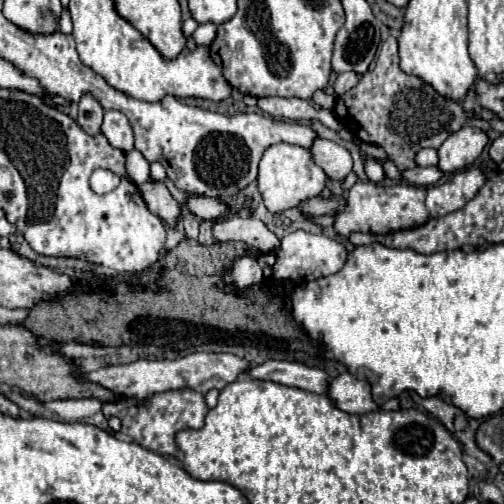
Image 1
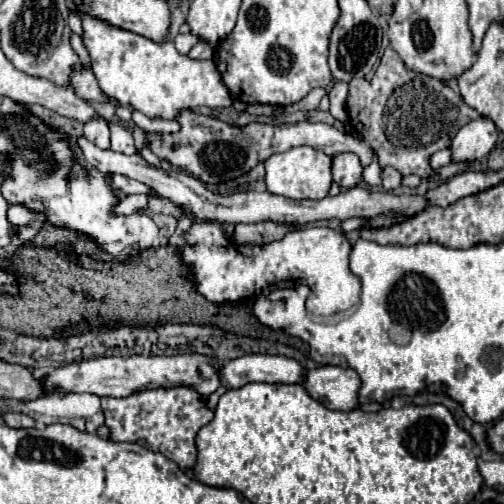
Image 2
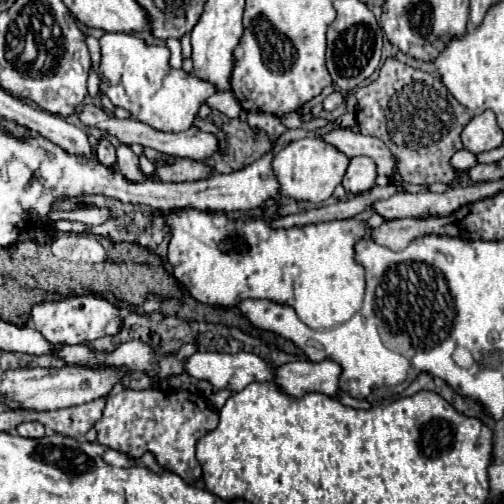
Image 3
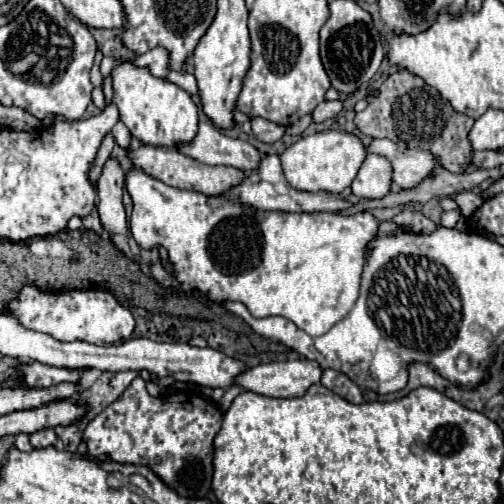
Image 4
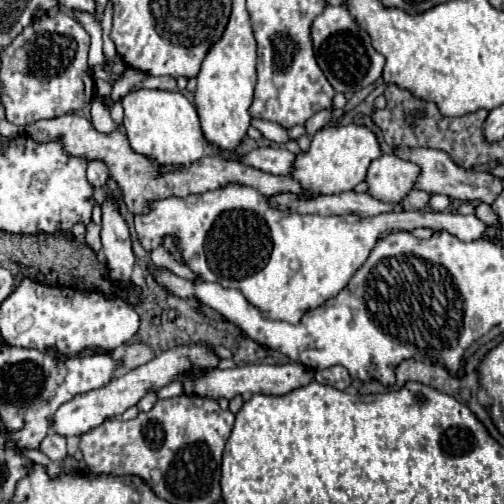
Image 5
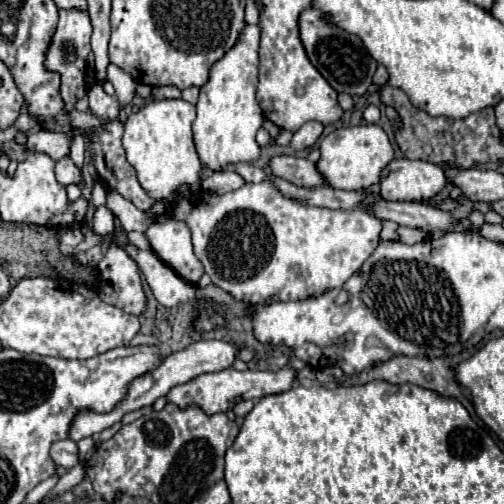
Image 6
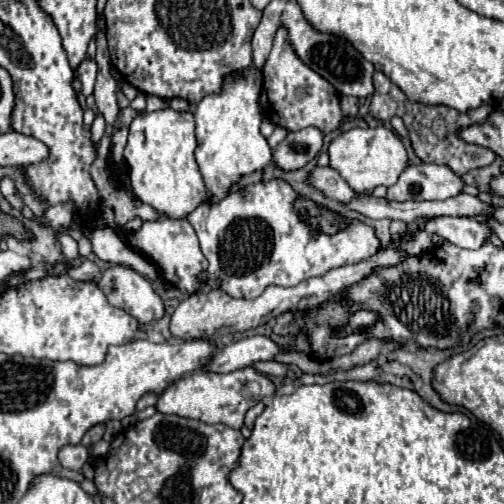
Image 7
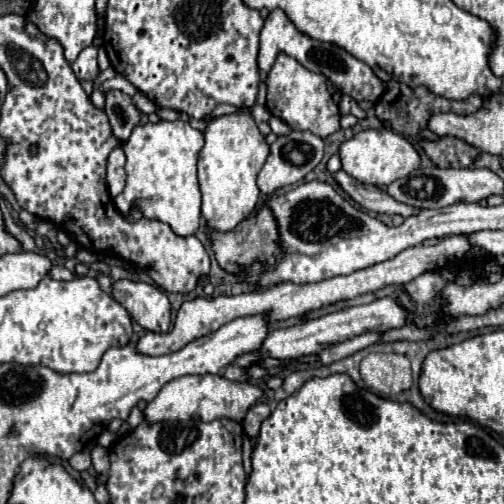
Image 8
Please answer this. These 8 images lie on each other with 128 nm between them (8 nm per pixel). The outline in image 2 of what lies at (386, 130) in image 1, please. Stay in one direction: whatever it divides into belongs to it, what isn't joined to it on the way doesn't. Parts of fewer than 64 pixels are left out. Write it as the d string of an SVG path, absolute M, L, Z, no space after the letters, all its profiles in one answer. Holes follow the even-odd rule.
M386 48L372 80L366 80L366 78L352 80L346 108L348 108L348 118L350 118L352 128L376 150L380 170L384 170L386 166L394 166L404 176L416 174L422 180L428 180L434 176L430 156L434 152L448 148L456 132L480 116L474 108L464 104L464 100L446 82L406 68L406 64L400 60L400 56L392 48Z

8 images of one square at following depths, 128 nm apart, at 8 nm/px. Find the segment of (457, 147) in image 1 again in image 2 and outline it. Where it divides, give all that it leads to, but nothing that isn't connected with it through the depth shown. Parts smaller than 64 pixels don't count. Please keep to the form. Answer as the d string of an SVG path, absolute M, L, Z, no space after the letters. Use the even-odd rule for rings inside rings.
M484 116L478 120L468 122L452 140L452 158L454 162L464 160L480 160L482 156L490 154L496 148L498 130L494 122Z

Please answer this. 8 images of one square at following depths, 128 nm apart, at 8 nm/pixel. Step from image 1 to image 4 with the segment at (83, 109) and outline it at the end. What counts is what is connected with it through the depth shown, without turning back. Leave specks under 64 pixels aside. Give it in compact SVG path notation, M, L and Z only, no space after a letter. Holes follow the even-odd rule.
M110 158L104 164L102 176L98 180L100 222L112 234L126 236L128 222L126 222L124 206L122 206L122 192L124 192L124 174L120 170L120 164L114 158Z

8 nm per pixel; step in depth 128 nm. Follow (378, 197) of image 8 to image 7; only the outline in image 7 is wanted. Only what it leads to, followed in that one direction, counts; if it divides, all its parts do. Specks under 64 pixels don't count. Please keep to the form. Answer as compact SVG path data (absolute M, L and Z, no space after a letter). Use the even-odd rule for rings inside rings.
M316 166L316 170L310 174L310 184L316 186L316 188L320 188L328 198L334 198L334 200L340 200L340 202L352 202L352 200L356 200L358 196L362 196L362 194L354 192L354 190L348 186L348 182L346 182L334 168L320 168L320 166Z

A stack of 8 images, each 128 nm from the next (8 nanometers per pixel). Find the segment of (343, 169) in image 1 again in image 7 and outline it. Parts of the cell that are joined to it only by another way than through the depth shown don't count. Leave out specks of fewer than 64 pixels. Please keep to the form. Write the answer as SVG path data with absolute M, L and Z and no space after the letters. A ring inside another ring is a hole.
M438 164L408 166L400 180L388 188L388 200L396 202L422 202L422 200L448 200L462 194L466 182L450 168Z

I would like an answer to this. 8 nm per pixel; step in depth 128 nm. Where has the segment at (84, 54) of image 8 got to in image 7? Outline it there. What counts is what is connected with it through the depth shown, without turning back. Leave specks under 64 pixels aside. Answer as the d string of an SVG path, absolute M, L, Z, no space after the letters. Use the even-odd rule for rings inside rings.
M84 58L84 60L80 62L80 66L76 68L76 76L78 76L78 80L82 82L82 92L84 92L86 96L90 96L92 90L94 90L96 72L98 72L98 66L96 66L96 62L94 62L92 58Z

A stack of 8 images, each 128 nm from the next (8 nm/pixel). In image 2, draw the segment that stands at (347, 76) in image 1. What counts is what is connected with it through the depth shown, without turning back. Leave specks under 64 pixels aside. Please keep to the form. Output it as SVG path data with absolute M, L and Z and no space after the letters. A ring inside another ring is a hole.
M336 82L334 88L328 92L330 96L330 112L336 120L346 122L346 96L348 96L348 84L340 84Z

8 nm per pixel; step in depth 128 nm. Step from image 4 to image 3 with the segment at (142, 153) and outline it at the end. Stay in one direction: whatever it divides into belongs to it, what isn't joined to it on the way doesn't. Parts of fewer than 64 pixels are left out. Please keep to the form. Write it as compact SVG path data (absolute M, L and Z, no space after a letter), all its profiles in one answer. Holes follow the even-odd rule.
M176 158L174 162L158 162L154 176L162 182L196 182L210 178L212 168L188 158Z

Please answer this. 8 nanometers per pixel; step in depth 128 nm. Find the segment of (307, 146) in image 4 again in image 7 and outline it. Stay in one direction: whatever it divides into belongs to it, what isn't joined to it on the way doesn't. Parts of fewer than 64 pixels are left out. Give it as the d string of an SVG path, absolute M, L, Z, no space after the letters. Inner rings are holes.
M352 128L332 140L330 166L344 176L356 192L372 192L376 186L392 186L408 166L408 152L402 140L388 128Z

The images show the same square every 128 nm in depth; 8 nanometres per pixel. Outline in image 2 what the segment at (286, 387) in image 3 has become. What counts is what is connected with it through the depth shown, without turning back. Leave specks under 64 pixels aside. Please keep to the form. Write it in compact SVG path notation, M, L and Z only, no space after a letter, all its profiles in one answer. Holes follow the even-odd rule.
M340 366L306 368L302 386L314 400L322 402L330 410L358 408L360 378L352 368Z

